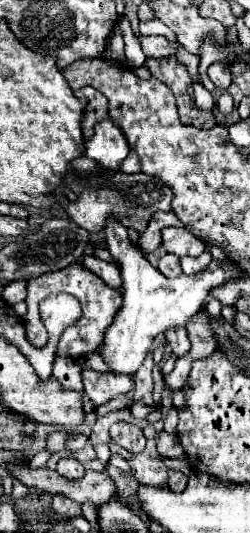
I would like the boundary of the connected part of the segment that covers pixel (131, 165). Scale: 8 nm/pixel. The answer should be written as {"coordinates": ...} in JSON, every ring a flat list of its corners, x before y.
{"coordinates":[[134,150,126,156,126,160,122,160,120,170,122,170,122,172,126,172,126,174,134,174,134,172,138,172,138,170,140,170,140,160,138,160,138,154,136,154]]}

